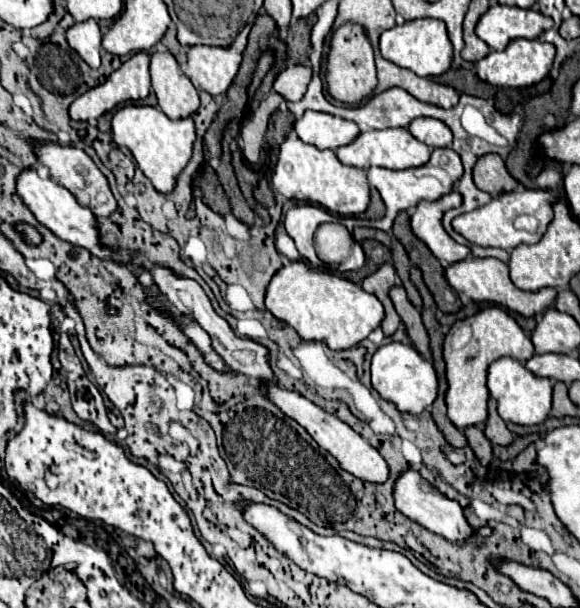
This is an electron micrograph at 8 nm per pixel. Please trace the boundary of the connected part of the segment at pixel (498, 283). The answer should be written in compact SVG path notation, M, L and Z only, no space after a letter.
M465 259L461 263L455 263L451 265L447 271L445 271L445 277L449 281L449 285L459 293L459 295L465 295L469 297L471 301L475 303L495 303L495 305L501 305L501 307L507 307L523 317L537 317L541 315L557 297L557 289L545 289L545 291L537 291L537 293L531 293L531 291L521 291L513 285L513 281L509 279L509 269L507 269L507 263L499 261L499 259Z

